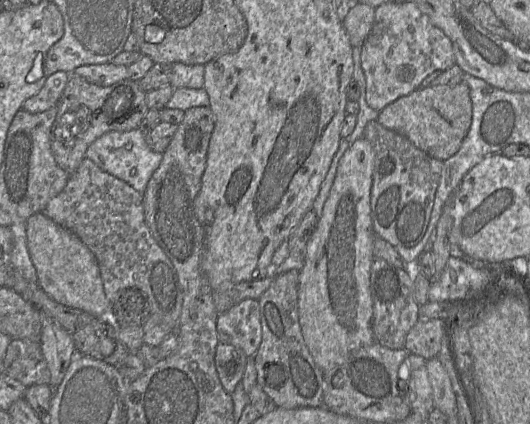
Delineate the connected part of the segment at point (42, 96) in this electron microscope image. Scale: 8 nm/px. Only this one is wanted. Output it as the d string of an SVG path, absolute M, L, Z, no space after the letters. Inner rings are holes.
M64 71L49 75L40 91L28 98L22 108L30 113L40 113L57 105L68 79L69 74Z

